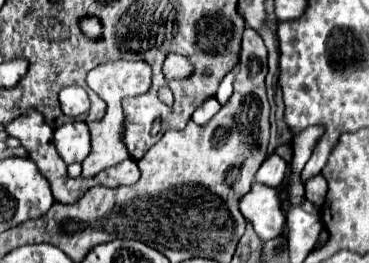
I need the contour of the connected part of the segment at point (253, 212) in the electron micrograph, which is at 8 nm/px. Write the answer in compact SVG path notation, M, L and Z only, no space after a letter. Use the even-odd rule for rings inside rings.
M254 183L240 199L240 211L254 225L262 241L278 239L286 231L286 213L278 197L278 189Z

